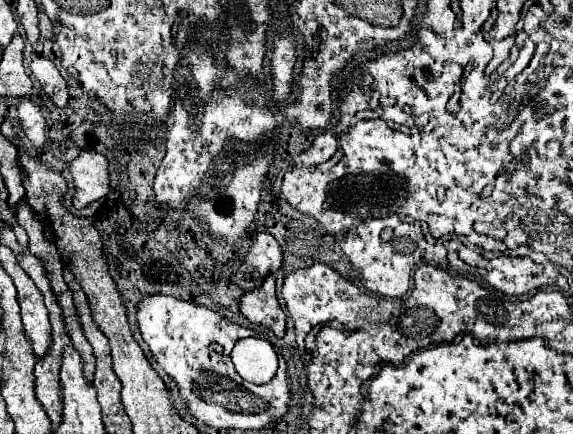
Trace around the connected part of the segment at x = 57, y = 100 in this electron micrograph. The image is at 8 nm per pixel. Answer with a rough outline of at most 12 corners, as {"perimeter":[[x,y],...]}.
{"perimeter":[[49,58],[33,60],[31,74],[57,108],[67,104],[67,84]]}

